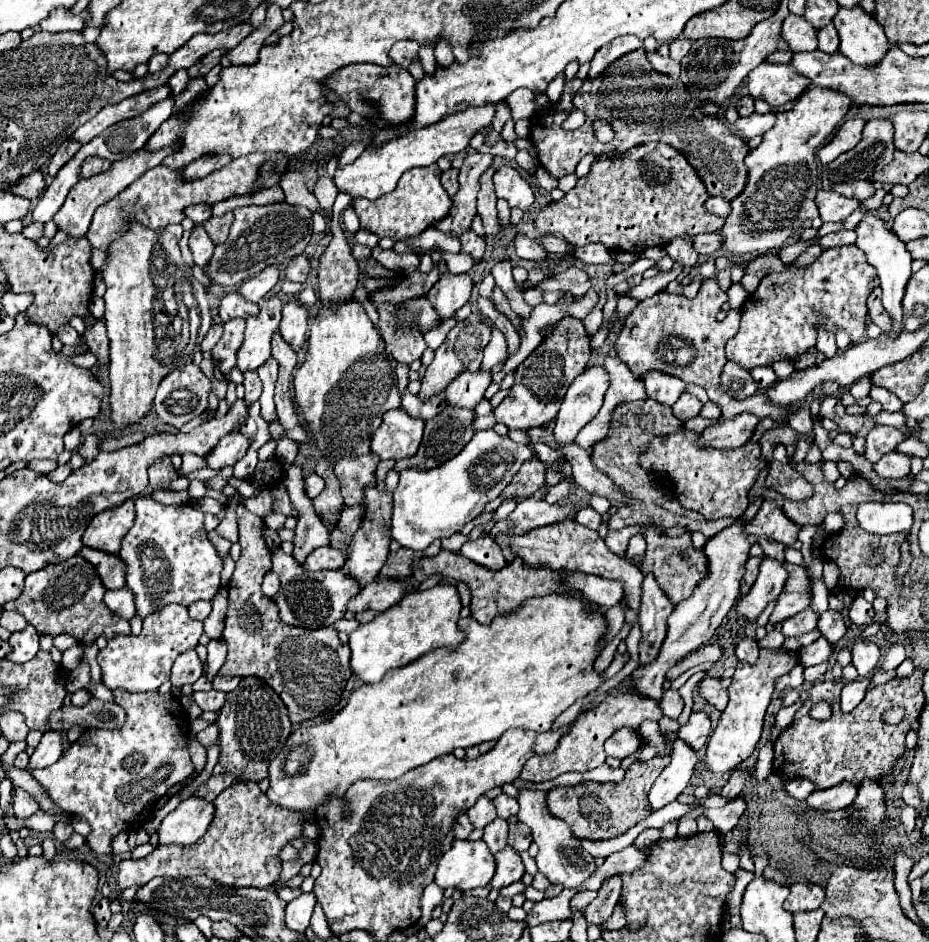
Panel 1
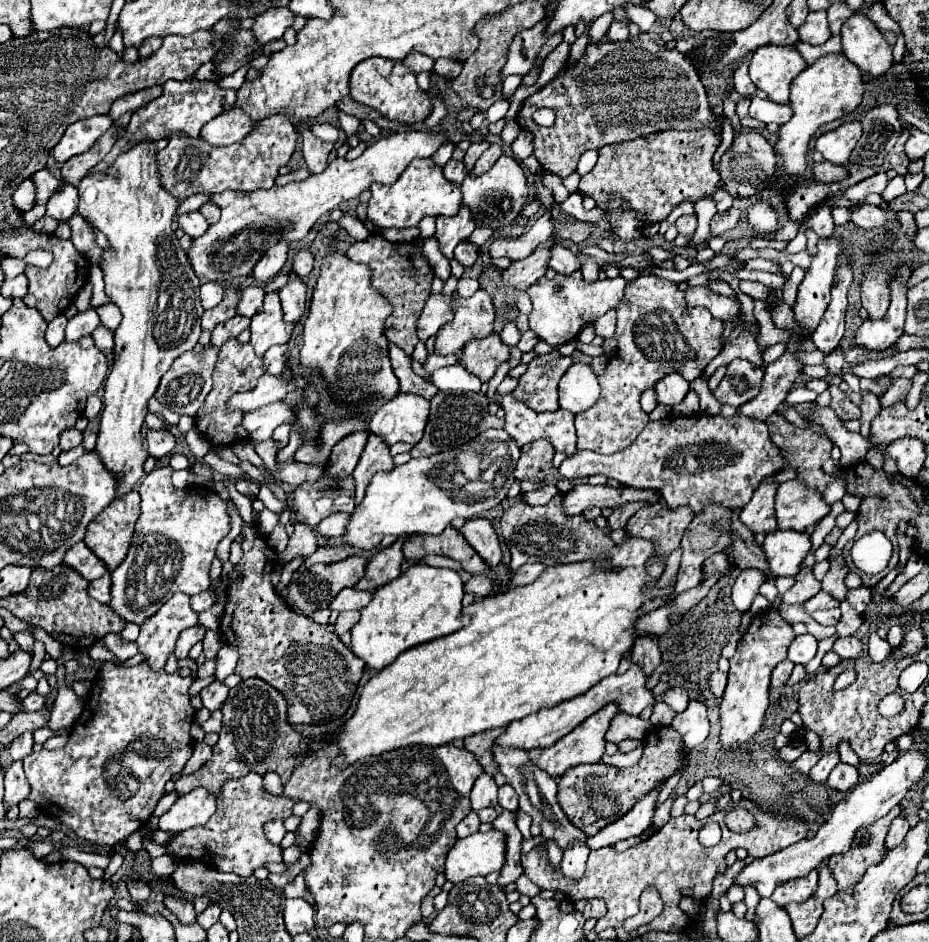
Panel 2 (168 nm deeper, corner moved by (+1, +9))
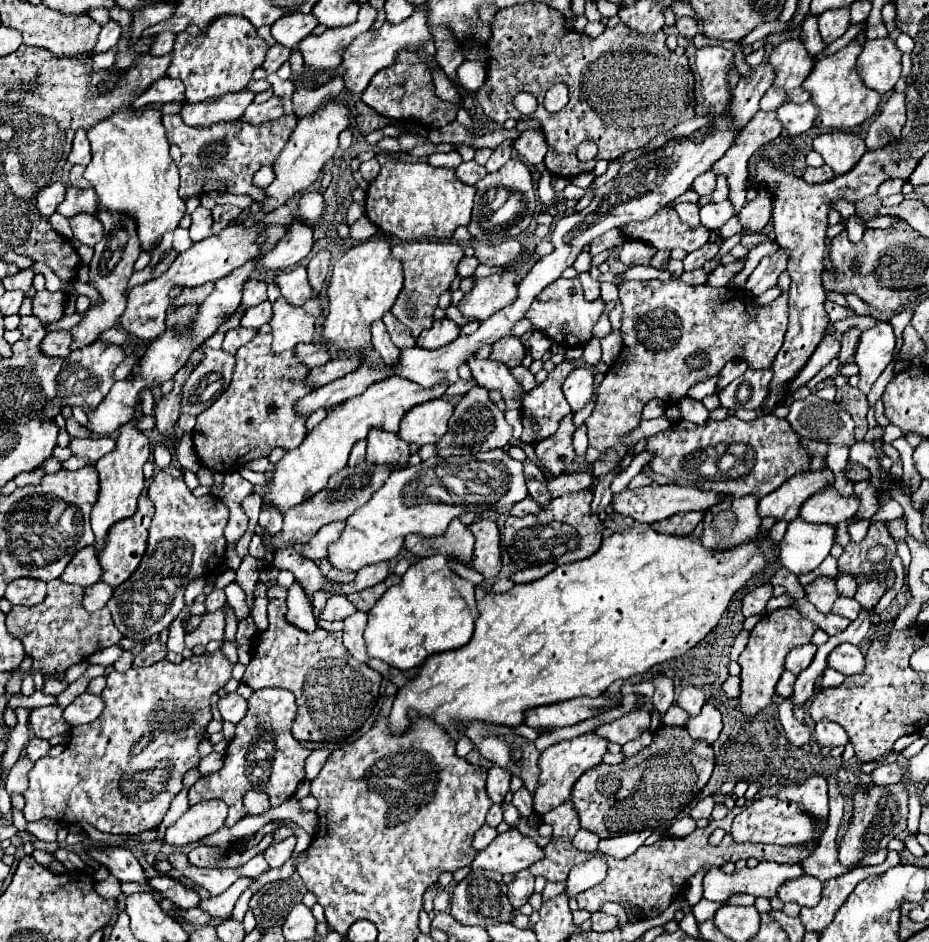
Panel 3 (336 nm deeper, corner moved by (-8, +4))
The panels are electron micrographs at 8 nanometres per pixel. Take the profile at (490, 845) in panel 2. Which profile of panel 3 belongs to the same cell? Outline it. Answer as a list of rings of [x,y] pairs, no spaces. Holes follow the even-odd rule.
[[[516,828],[498,834],[490,846],[476,852],[472,870],[494,870],[500,874],[516,874],[542,858],[542,848]]]

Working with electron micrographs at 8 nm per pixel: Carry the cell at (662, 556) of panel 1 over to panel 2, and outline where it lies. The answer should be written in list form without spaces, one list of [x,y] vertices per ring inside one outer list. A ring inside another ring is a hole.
[[[655,503],[655,505],[647,505],[641,507],[627,523],[625,531],[631,537],[645,537],[649,539],[657,551],[655,557],[651,557],[653,561],[647,563],[647,571],[653,577],[659,577],[665,569],[665,561],[669,557],[669,553],[679,547],[681,535],[685,531],[685,527],[691,523],[693,519],[693,511],[691,509],[669,509],[663,503]]]

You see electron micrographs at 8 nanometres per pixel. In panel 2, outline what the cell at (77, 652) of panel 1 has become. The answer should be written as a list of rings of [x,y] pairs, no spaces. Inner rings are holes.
[[[60,664],[56,671],[58,684],[58,693],[53,709],[51,709],[51,719],[49,719],[49,727],[51,729],[67,729],[71,727],[77,717],[83,711],[83,701],[79,695],[75,695],[75,691],[65,685],[65,665]]]

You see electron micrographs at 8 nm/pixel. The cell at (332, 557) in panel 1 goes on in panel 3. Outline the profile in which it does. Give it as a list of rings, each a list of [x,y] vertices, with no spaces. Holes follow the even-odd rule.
[[[330,568],[330,572],[326,576],[332,582],[352,582],[354,580],[354,572],[346,572],[346,570],[338,570],[338,568]]]

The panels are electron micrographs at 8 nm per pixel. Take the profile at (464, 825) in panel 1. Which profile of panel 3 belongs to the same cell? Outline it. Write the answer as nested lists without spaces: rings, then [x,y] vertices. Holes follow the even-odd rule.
[[[484,824],[476,834],[474,834],[474,840],[472,840],[472,848],[476,848],[476,850],[482,850],[482,848],[486,848],[494,838],[496,838],[498,834],[496,834],[496,830],[494,828],[490,828],[488,824]]]

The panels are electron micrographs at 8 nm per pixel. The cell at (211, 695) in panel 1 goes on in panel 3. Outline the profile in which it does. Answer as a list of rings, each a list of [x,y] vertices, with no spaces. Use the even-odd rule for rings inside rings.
[[[230,692],[230,694],[226,694],[224,698],[218,700],[218,710],[220,710],[224,720],[236,724],[246,714],[246,700],[242,696],[238,696],[236,692]]]

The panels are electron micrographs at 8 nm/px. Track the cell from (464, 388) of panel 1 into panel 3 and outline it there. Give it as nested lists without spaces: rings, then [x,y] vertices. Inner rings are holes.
[[[510,336],[510,338],[504,338],[502,342],[496,342],[492,346],[490,360],[496,360],[500,364],[506,364],[508,368],[514,368],[522,362],[524,350],[526,350],[526,346],[520,342],[520,338]]]

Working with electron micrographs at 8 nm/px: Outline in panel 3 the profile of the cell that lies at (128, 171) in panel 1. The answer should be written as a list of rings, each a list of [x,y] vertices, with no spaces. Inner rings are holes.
[[[240,90],[238,94],[224,94],[222,98],[208,98],[206,102],[184,102],[180,116],[188,126],[212,126],[240,118],[252,100],[254,92]]]

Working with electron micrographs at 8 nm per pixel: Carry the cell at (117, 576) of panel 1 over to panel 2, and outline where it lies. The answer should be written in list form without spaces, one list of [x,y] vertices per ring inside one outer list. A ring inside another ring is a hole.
[[[83,541],[73,545],[69,553],[65,553],[63,565],[69,565],[73,571],[81,573],[81,577],[85,577],[87,581],[99,579],[103,573],[107,573],[105,565],[95,557],[95,553]]]

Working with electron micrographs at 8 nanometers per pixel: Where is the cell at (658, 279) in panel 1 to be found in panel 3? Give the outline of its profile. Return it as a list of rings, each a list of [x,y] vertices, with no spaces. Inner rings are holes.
[[[560,278],[558,282],[554,282],[554,286],[548,286],[546,290],[542,290],[542,294],[538,294],[526,318],[530,318],[534,328],[546,334],[552,342],[566,346],[566,348],[574,348],[574,346],[586,344],[592,338],[592,330],[596,322],[600,320],[600,316],[604,314],[604,310],[606,310],[606,302],[602,298],[596,298],[592,302],[584,298],[582,286],[578,284],[576,278],[572,280]]]

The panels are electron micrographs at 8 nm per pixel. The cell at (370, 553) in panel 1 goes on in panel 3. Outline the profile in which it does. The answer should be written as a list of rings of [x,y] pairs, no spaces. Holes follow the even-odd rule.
[[[372,430],[368,434],[368,454],[366,460],[376,466],[388,466],[390,470],[402,470],[408,466],[410,450],[396,434],[386,434],[384,430]]]

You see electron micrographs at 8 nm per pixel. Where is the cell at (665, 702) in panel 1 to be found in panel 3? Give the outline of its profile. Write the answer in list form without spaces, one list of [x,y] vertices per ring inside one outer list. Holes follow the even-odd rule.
[[[694,686],[684,688],[684,690],[680,692],[680,696],[676,698],[676,704],[678,704],[680,708],[684,708],[690,716],[696,716],[696,714],[700,712],[700,708],[704,706],[704,702],[706,702],[704,692],[698,690],[698,688],[694,688]]]

